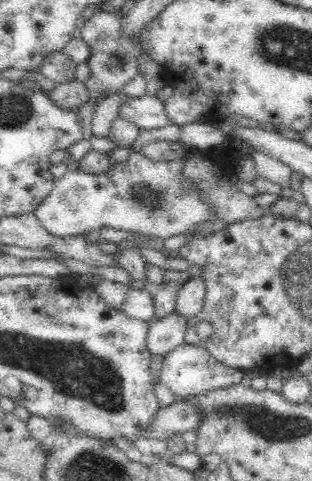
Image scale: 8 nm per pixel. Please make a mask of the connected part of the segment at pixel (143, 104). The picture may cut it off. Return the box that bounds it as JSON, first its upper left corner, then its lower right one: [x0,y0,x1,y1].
[120,94,172,129]

